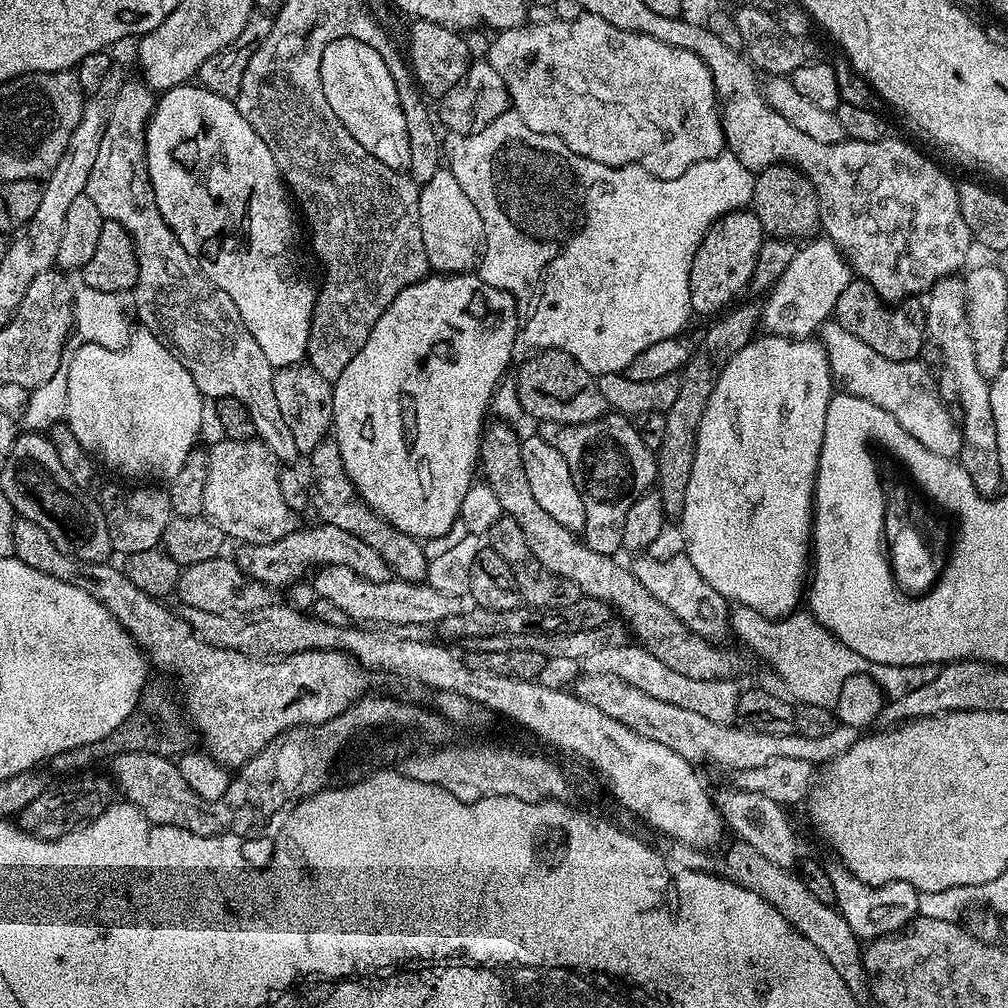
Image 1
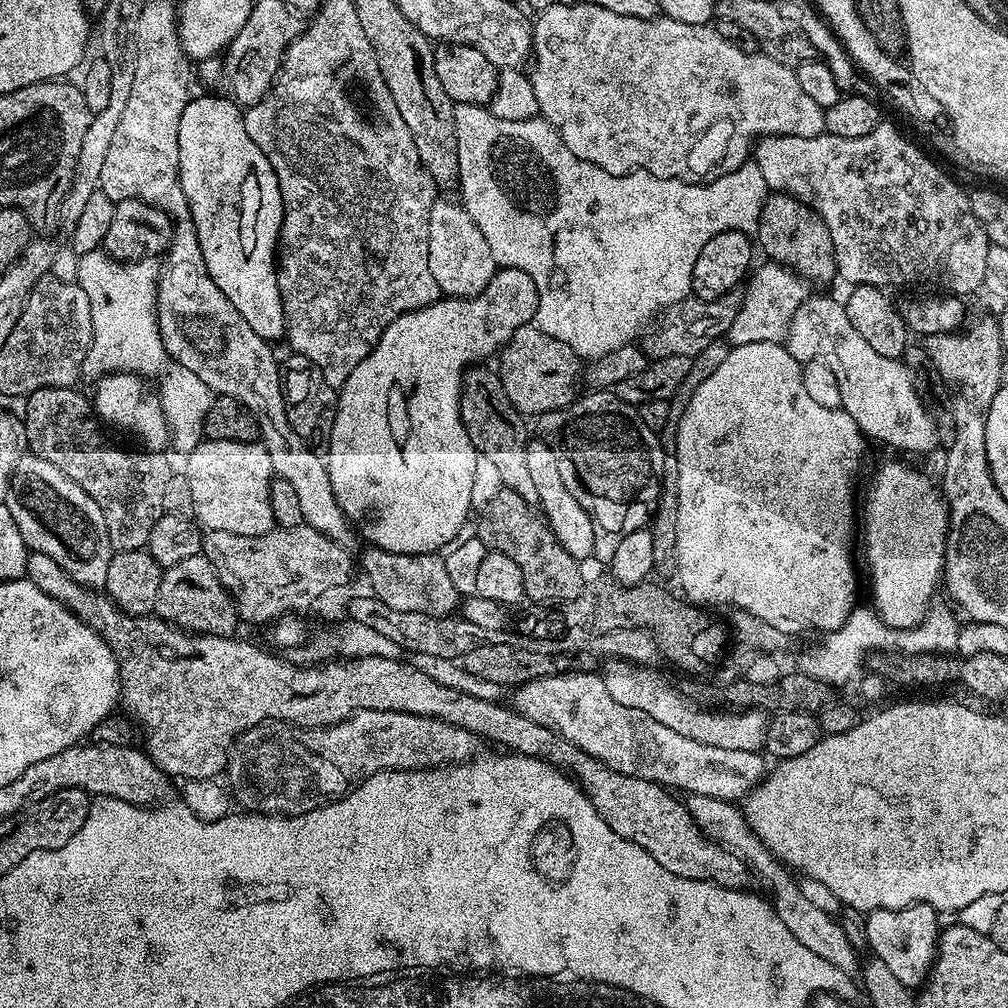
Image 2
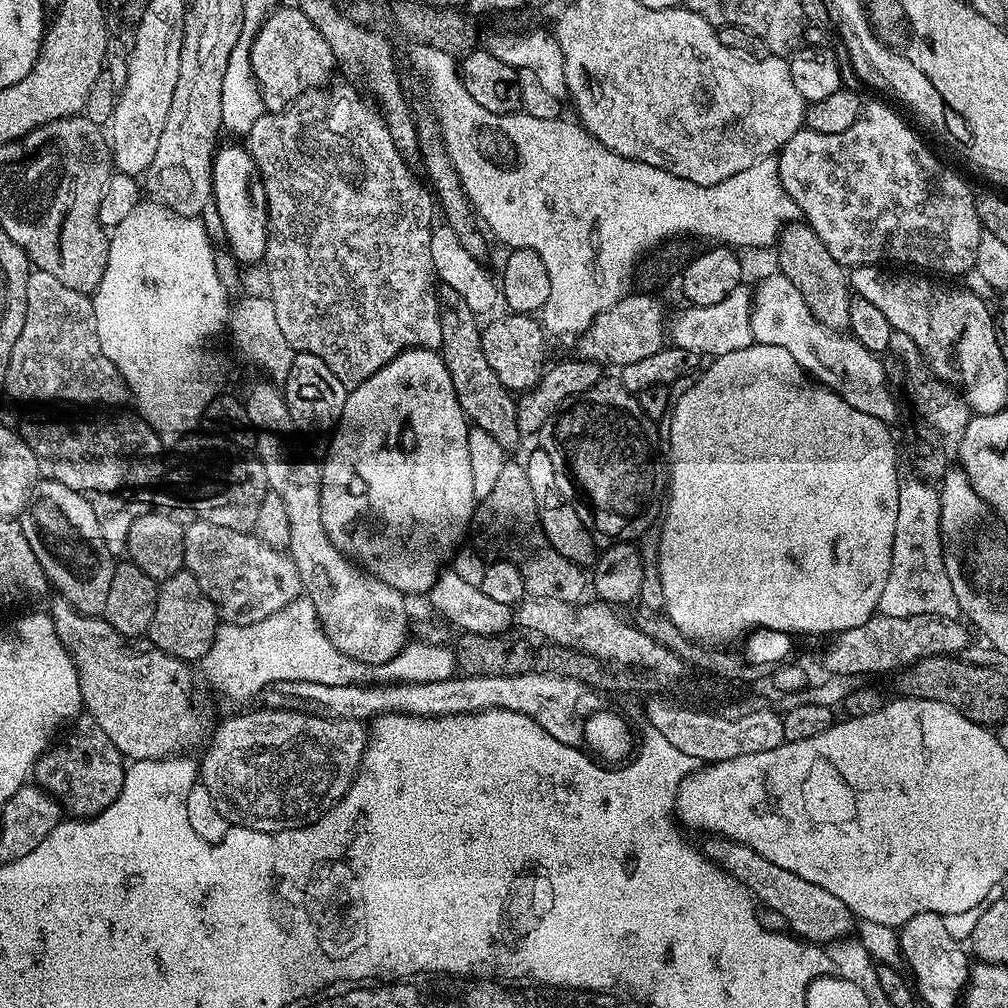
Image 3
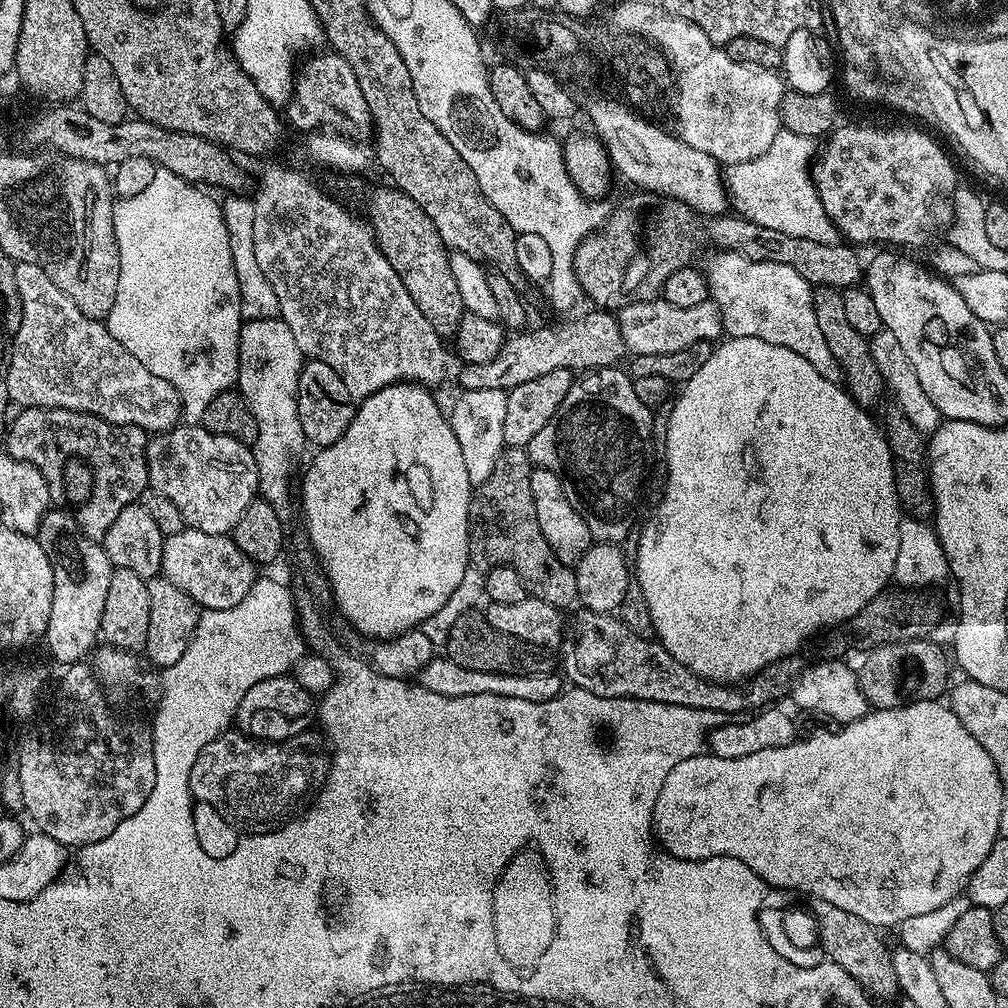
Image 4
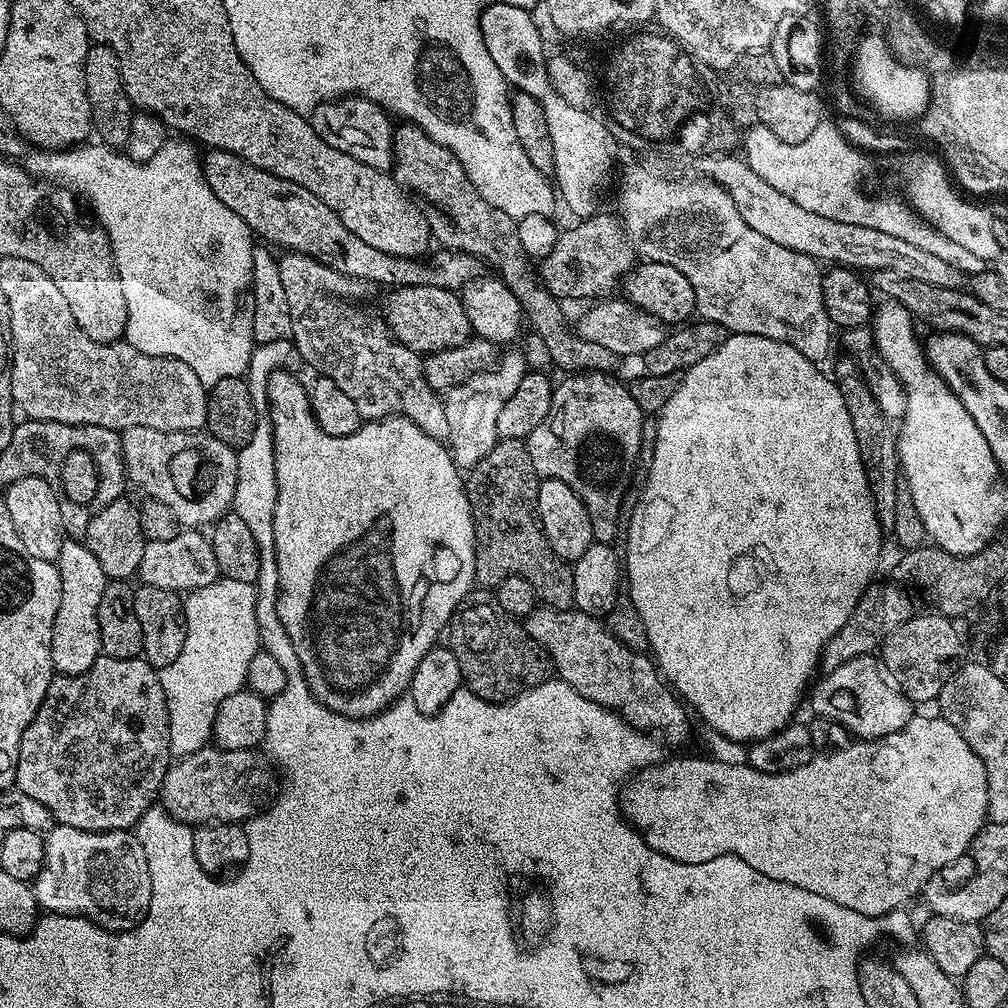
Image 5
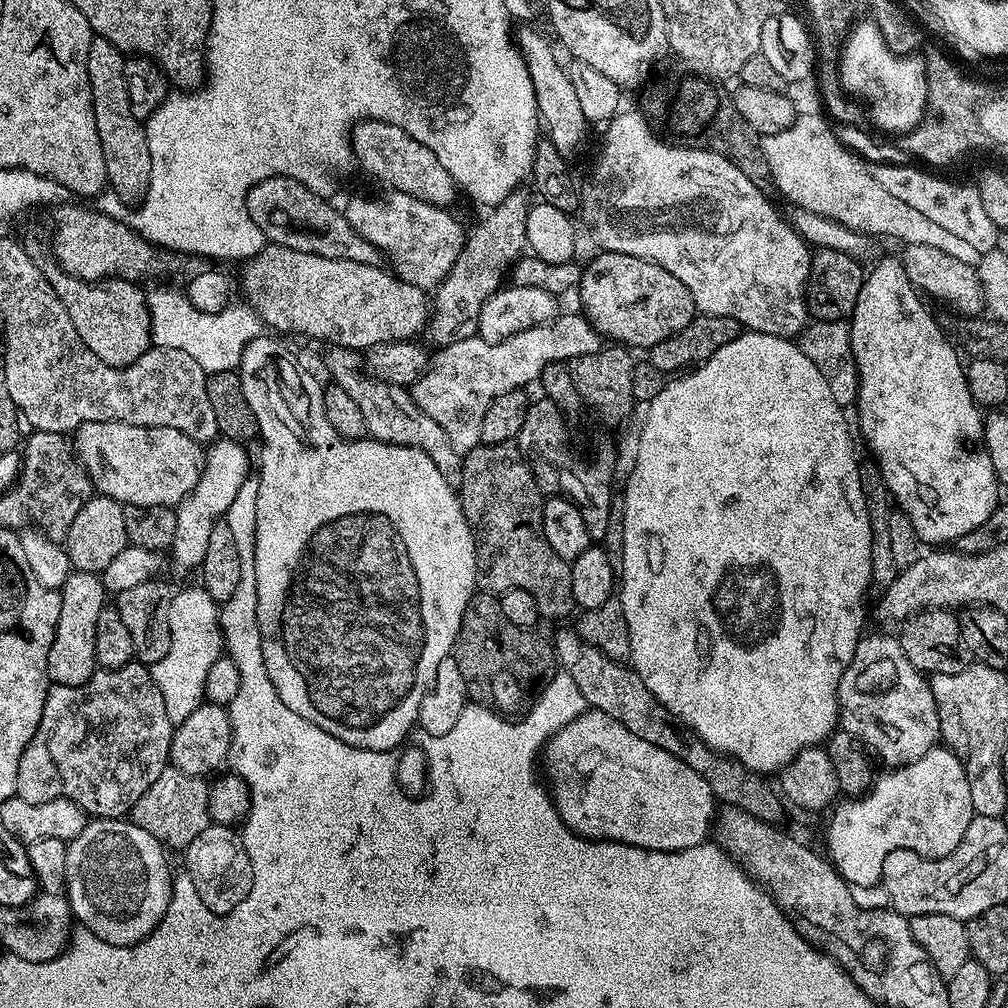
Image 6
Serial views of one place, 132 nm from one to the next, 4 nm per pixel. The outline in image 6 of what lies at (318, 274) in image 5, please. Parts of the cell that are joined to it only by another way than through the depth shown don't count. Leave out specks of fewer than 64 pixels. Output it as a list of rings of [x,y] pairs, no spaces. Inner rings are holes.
[[[329,347],[328,351],[328,372],[331,383],[342,386],[354,402],[358,402],[358,410],[362,410],[362,418],[366,422],[368,436],[374,440],[380,440],[383,444],[397,444],[398,446],[410,446],[422,450],[438,466],[442,478],[450,487],[459,489],[462,482],[462,466],[464,461],[461,453],[450,446],[450,438],[430,414],[426,414],[414,402],[411,391],[405,385],[391,384],[377,380],[362,367],[362,356],[359,351],[351,348]]]

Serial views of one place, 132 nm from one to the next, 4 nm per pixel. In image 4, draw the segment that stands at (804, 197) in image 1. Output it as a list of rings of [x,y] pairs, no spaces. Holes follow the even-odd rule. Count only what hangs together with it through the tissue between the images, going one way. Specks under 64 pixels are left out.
[[[816,288],[812,293],[814,318],[818,318],[818,330],[822,330],[822,338],[826,346],[830,346],[830,354],[840,366],[843,379],[848,379],[846,391],[861,408],[872,410],[880,400],[880,395],[885,395],[886,385],[882,374],[878,374],[878,366],[874,366],[874,354],[870,354],[868,345],[869,337],[858,334],[854,326],[850,326],[846,318],[846,309],[842,306],[843,291],[838,288]]]

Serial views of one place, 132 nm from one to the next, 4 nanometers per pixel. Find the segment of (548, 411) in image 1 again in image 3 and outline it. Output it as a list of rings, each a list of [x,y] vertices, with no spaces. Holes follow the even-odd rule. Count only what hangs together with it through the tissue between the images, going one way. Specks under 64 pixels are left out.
[[[504,314],[501,320],[492,320],[483,325],[480,341],[490,370],[498,374],[498,382],[513,394],[523,394],[535,388],[546,371],[544,364],[544,340],[546,333],[539,319],[528,314]]]

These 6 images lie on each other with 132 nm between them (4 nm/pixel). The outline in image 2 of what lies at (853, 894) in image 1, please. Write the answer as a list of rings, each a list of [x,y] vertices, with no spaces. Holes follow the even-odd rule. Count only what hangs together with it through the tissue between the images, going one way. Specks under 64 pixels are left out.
[[[911,904],[905,908],[879,908],[867,913],[866,934],[871,955],[886,962],[887,968],[894,970],[894,978],[904,980],[906,977],[909,985],[919,985],[927,977],[928,969],[932,966],[936,955],[936,942],[942,931],[942,924],[936,921],[936,916],[938,917],[937,909],[929,904]]]

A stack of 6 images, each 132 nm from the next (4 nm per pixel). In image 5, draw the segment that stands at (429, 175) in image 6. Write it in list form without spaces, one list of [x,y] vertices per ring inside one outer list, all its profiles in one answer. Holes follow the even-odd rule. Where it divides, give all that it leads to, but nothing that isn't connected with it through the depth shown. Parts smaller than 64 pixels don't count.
[[[345,96],[318,105],[311,112],[312,129],[322,138],[322,142],[330,142],[338,150],[358,158],[358,162],[366,162],[366,166],[391,169],[394,164],[394,149],[392,133],[394,131],[393,117],[373,100],[364,96]]]

